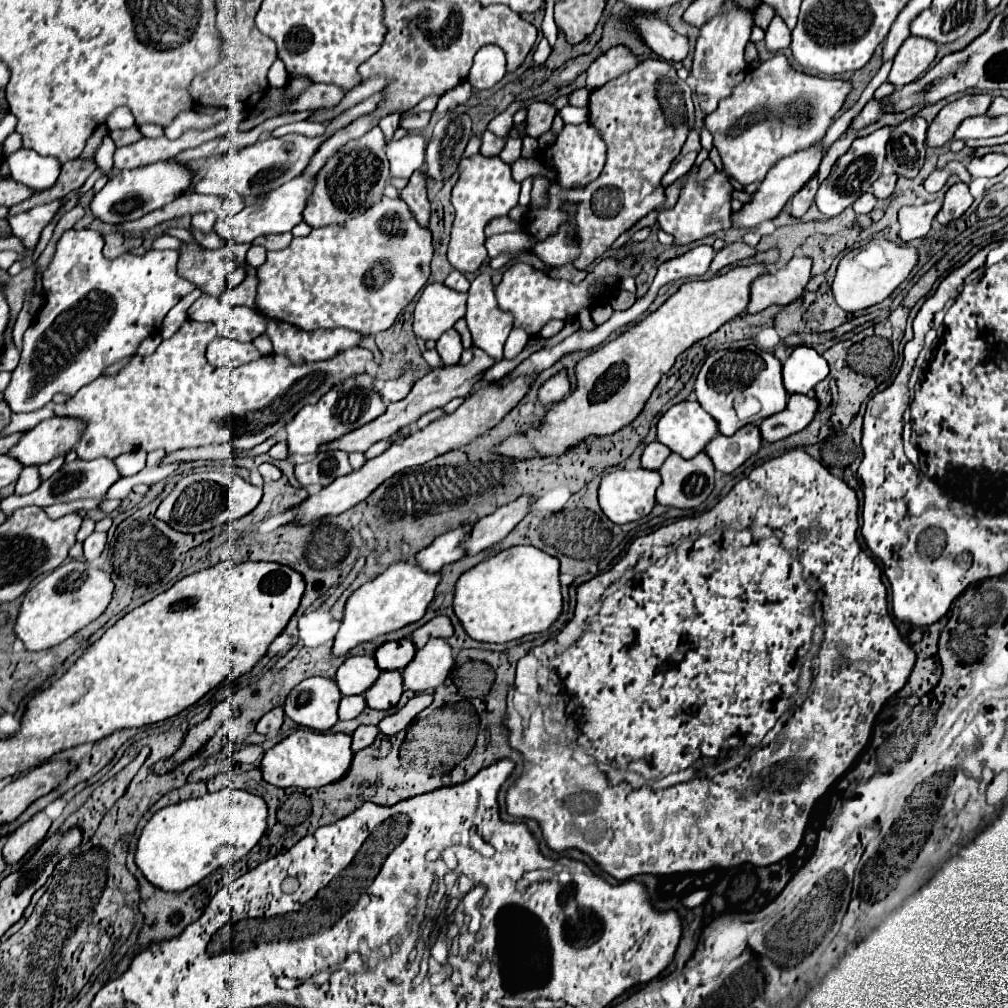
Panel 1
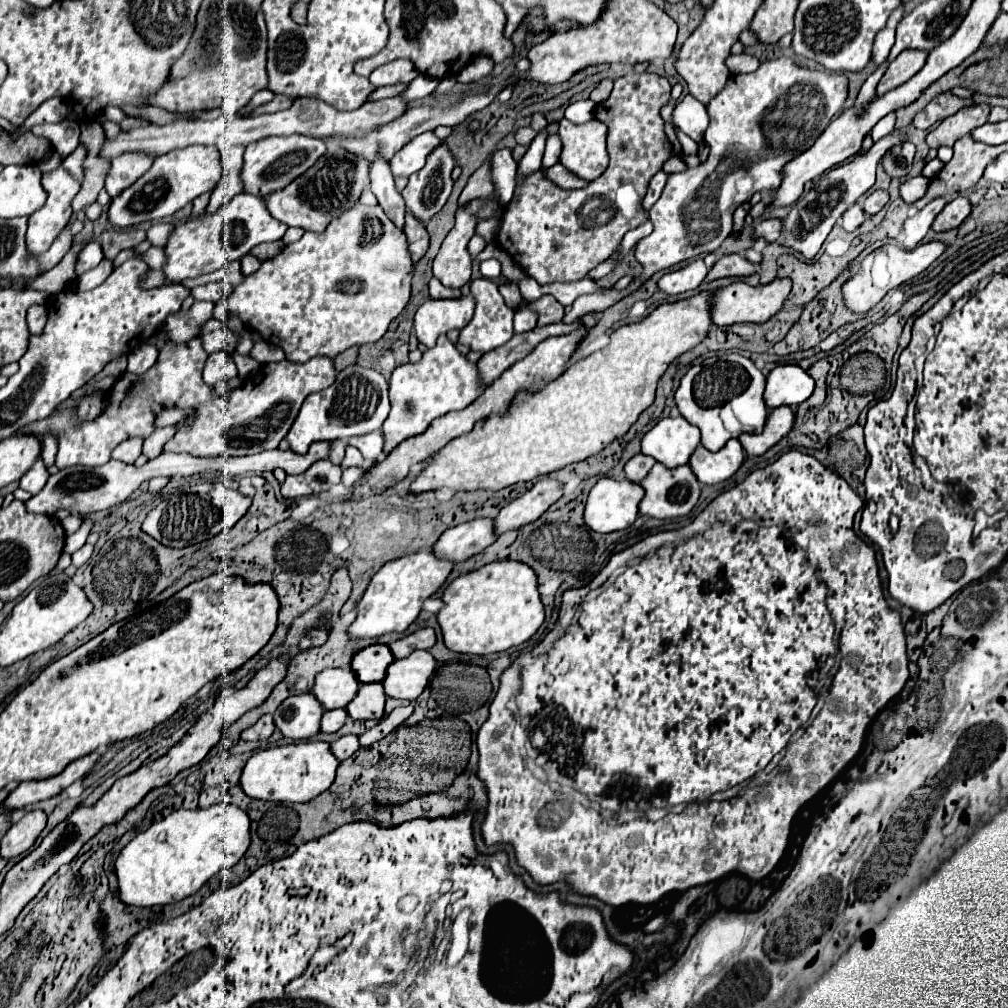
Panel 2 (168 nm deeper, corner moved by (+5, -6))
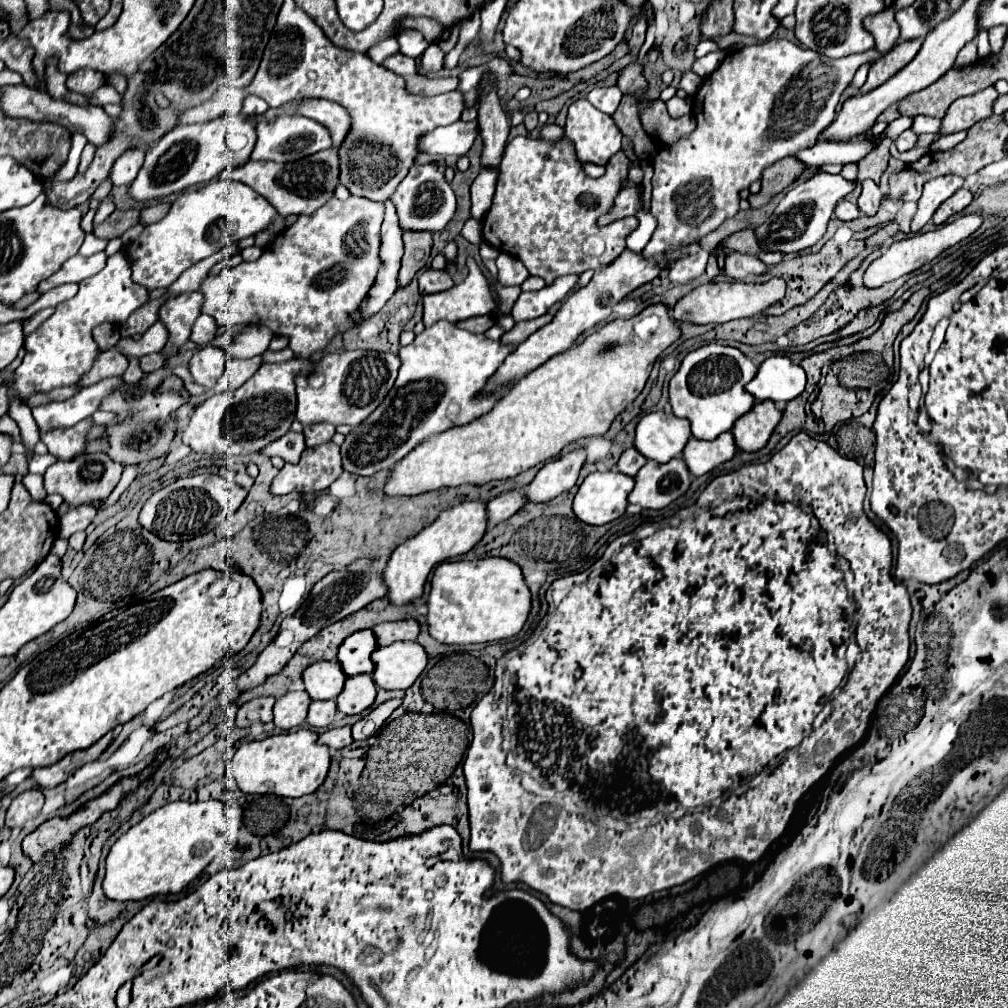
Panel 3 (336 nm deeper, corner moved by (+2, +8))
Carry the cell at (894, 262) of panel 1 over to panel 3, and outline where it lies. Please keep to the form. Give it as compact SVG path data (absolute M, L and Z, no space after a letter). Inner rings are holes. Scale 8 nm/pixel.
M977 214L959 216L957 220L947 222L947 224L943 224L943 226L937 228L937 230L931 230L931 232L925 232L925 234L917 234L917 236L913 236L913 238L903 238L903 240L893 242L877 260L873 260L873 262L869 264L869 268L867 268L865 274L863 274L863 284L865 284L867 288L879 288L879 286L883 286L883 284L887 284L887 282L891 282L891 280L897 280L897 278L901 278L901 276L905 276L905 274L911 274L911 272L919 270L923 264L927 264L927 262L931 262L933 258L937 258L943 250L947 250L947 248L955 246L957 242L965 240L967 236L971 236L971 234L981 226L981 222L983 222L981 216L977 216Z

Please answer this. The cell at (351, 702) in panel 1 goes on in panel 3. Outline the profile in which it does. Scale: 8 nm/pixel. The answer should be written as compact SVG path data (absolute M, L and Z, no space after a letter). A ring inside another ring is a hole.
M317 700L309 706L307 722L311 726L317 726L317 728L327 728L333 724L335 714L337 714L337 702L335 700Z

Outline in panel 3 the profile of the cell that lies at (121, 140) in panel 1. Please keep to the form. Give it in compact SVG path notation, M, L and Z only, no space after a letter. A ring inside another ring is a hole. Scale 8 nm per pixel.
M87 142L85 148L83 148L83 154L81 154L81 164L79 164L79 174L83 174L87 168L89 168L89 162L93 162L93 156L95 156L95 144Z

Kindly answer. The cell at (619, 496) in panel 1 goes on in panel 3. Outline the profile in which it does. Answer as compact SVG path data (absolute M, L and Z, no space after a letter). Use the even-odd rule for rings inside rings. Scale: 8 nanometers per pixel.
M617 470L593 472L579 486L573 500L573 512L579 520L593 526L617 520L627 510L627 498L633 490L633 484L635 480L631 476L625 476Z

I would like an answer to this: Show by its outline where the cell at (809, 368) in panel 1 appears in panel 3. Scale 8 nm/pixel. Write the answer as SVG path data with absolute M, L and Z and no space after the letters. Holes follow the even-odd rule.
M771 356L761 366L757 376L745 386L757 402L773 400L785 404L805 390L805 370L793 364L787 356Z

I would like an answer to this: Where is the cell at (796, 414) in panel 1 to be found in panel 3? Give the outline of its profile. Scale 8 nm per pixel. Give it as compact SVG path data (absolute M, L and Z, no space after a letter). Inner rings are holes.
M771 400L757 402L753 410L749 410L735 422L731 430L737 446L745 452L761 450L773 434L775 426L781 422L781 416L783 412Z

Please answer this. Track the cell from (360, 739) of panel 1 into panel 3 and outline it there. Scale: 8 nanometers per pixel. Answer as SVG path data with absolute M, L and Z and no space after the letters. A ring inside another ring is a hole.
M351 726L331 728L331 730L327 730L327 732L323 732L319 736L319 742L329 746L329 748L335 748L335 750L345 748L345 746L349 746L353 742L353 738L351 738Z

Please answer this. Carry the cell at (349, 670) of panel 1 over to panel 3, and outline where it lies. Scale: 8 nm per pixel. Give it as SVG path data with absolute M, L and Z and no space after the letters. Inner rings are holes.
M315 662L303 672L303 682L305 690L311 696L311 700L329 700L337 698L341 688L345 686L345 672L339 666L339 662Z

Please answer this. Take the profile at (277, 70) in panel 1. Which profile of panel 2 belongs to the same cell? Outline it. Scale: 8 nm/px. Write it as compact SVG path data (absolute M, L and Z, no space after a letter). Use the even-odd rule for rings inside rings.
M264 88L264 90L260 90L260 92L252 98L252 102L248 102L248 106L246 106L244 110L240 110L240 112L238 112L238 116L248 116L254 108L268 104L272 98L274 98L274 94L270 94L270 90L266 90L266 88Z

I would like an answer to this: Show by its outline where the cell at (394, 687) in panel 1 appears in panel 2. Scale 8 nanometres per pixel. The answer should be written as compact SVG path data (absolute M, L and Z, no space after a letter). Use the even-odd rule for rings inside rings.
M360 684L358 694L354 700L346 706L346 712L352 720L370 720L370 718L382 718L384 714L384 700L382 684Z

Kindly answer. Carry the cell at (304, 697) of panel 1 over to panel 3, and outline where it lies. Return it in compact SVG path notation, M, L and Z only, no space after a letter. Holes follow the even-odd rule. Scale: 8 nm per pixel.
M305 690L299 692L289 692L285 696L281 696L275 706L273 706L273 714L275 714L275 726L281 730L293 730L299 724L305 722L307 710L309 710L309 694Z

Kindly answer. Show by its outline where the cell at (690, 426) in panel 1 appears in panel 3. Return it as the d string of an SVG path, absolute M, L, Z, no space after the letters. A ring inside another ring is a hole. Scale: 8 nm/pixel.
M659 410L645 414L635 430L635 448L659 464L681 456L687 440L691 438L691 424L685 418Z

